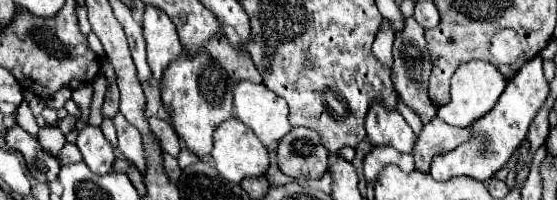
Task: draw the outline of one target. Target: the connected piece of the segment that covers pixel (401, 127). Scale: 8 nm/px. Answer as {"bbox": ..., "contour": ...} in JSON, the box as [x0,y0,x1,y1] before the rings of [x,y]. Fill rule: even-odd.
{"bbox":[366,98,416,152],"contour":[[[376,98],[366,114],[366,132],[372,146],[392,146],[398,152],[412,152],[416,136],[398,110],[388,110]]]}

